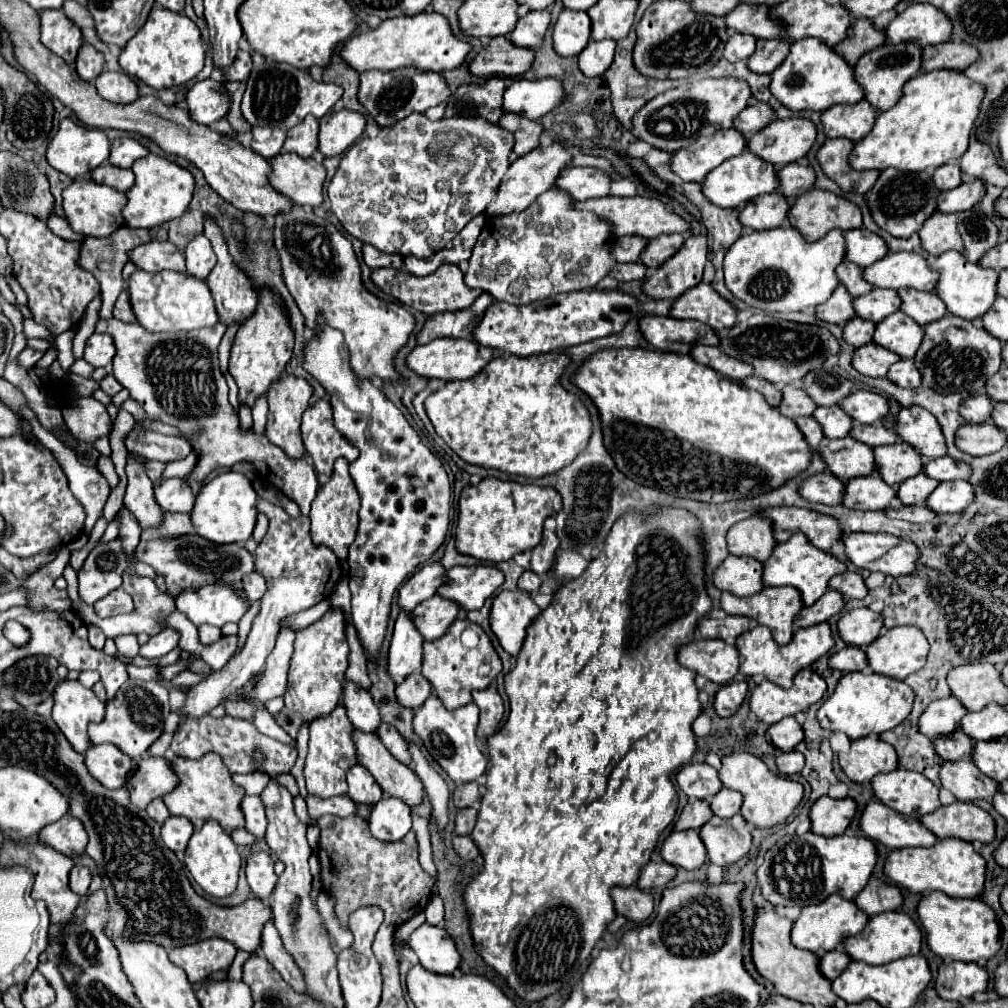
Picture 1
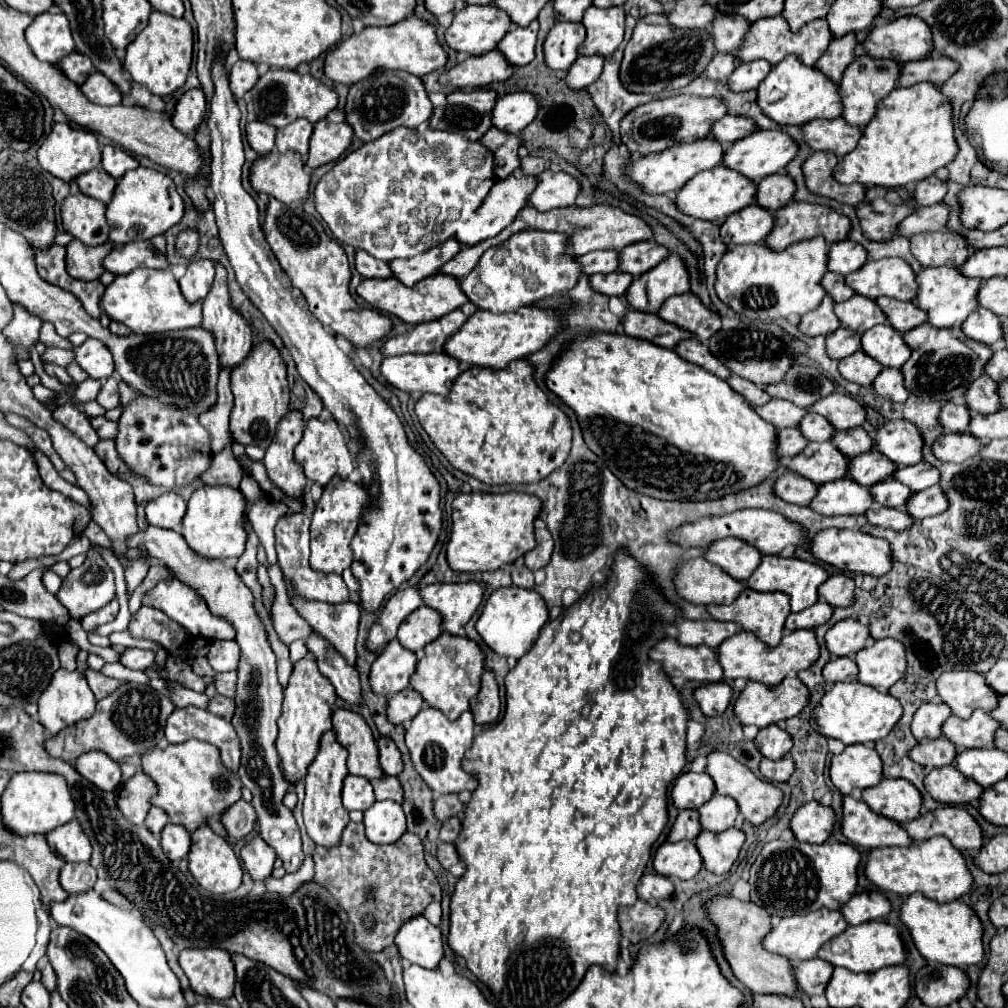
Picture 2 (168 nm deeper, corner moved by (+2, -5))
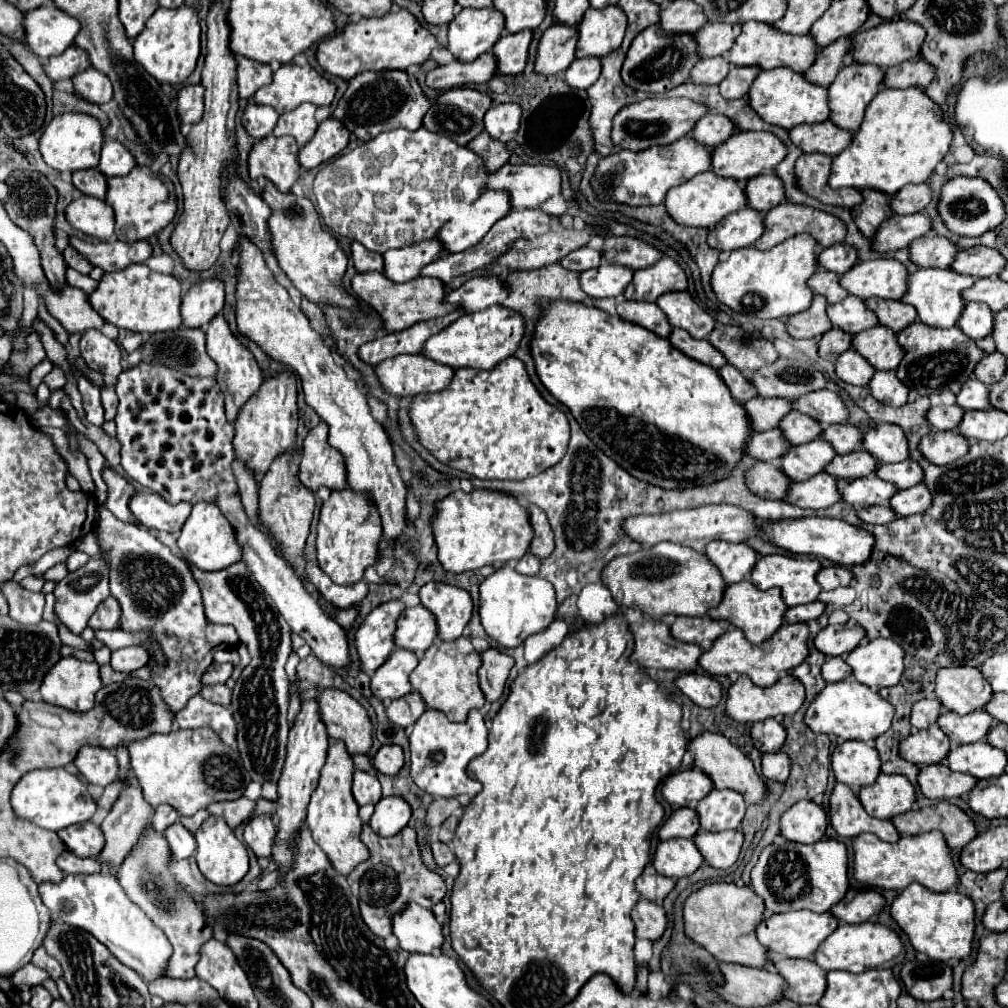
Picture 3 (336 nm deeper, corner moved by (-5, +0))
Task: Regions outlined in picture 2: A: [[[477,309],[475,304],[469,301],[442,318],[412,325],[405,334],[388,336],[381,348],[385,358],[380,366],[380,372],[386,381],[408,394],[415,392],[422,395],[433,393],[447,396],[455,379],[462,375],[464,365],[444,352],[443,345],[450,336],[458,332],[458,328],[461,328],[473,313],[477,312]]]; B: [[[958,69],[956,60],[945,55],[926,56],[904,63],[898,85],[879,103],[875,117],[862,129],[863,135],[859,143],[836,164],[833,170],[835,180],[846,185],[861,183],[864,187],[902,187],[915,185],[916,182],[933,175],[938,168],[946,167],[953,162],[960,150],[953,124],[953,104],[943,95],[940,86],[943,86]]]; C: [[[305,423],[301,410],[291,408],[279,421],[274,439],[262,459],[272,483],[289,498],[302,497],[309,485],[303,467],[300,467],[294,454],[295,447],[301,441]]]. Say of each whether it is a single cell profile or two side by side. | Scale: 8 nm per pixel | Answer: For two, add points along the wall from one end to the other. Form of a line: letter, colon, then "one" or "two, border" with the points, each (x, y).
A: two, border (443, 352), (410, 352), (385, 357)
B: two, border (897, 85), (905, 86), (927, 81), (933, 82), (939, 87)
C: one

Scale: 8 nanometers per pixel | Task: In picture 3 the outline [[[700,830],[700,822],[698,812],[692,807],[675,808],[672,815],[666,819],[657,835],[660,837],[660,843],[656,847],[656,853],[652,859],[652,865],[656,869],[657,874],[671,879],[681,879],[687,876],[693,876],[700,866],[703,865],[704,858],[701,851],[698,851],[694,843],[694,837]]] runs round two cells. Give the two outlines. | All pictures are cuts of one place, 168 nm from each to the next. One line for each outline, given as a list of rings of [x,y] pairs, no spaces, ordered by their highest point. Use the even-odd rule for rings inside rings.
[[[682,807],[675,808],[672,815],[659,826],[657,835],[660,842],[675,838],[693,839],[698,830],[700,830],[698,812],[692,807]]]
[[[675,838],[661,841],[656,847],[652,865],[657,874],[671,879],[681,879],[693,876],[704,858],[698,851],[693,839]]]

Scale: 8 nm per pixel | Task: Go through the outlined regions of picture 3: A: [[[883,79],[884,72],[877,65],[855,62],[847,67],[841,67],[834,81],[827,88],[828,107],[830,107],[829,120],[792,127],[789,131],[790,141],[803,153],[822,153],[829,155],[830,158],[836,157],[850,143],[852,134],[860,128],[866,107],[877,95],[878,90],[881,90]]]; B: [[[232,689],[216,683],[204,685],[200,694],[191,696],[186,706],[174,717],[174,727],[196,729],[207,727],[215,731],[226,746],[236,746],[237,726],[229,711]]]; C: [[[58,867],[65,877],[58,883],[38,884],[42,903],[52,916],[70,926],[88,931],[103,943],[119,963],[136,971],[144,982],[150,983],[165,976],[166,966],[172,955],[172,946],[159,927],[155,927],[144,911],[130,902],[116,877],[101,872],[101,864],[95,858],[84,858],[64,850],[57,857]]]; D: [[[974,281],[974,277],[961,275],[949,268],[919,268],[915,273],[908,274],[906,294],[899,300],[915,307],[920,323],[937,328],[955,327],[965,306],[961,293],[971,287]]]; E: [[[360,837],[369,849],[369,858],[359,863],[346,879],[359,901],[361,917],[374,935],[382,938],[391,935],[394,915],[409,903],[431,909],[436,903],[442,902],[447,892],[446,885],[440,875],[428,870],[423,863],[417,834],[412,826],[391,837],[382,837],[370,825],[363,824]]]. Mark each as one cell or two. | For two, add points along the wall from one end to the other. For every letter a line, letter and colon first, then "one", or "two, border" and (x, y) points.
A: two, border (829, 120), (840, 127), (851, 134)
B: two, border (200, 693), (204, 698), (227, 707)
C: two, border (100, 872), (82, 873), (65, 875)
D: one
E: one

